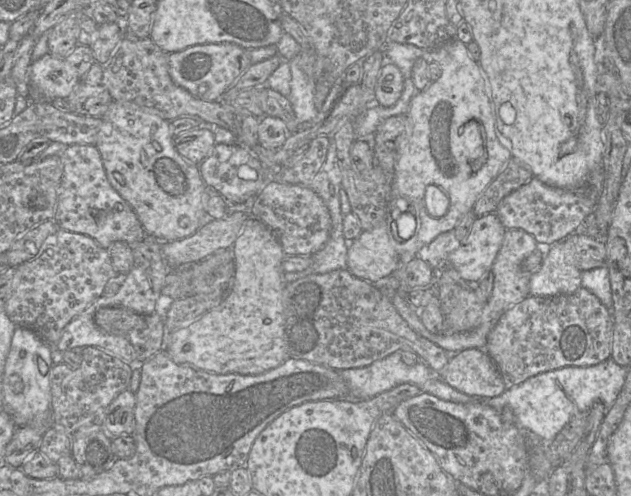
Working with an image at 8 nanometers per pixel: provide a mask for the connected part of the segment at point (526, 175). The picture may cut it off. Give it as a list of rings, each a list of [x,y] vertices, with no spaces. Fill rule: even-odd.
[[[511,158],[500,174],[476,200],[472,211],[476,217],[494,213],[500,201],[533,178],[531,170],[516,158]]]

